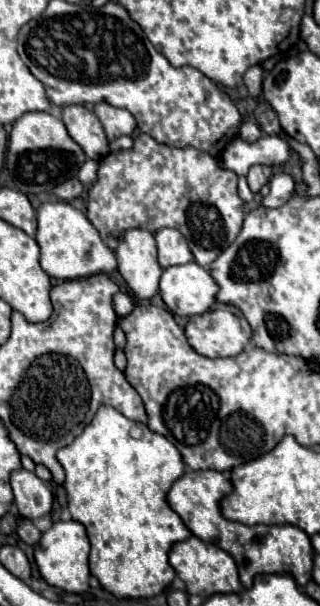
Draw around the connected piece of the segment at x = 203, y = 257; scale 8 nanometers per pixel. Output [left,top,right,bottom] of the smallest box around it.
[86,133,244,267]

